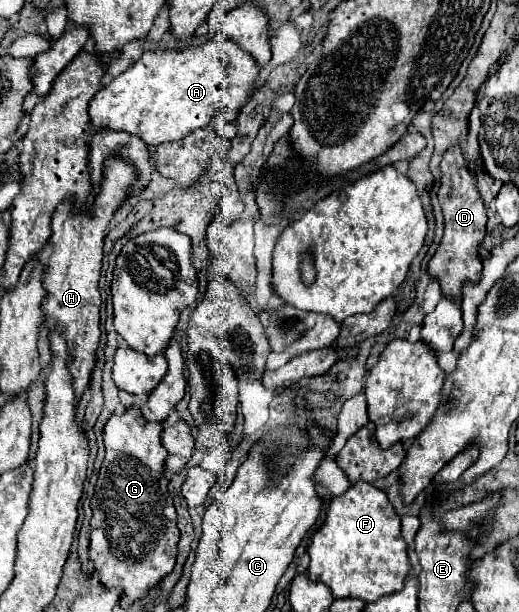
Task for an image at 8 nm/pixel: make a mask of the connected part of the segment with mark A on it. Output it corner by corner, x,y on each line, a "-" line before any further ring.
218,33
202,45
146,51
132,67
92,97
88,113
94,127
128,131
140,135
148,145
172,143
198,127
208,127
218,115
226,121
236,121
242,107
258,91
256,79
260,71
262,67
250,53

